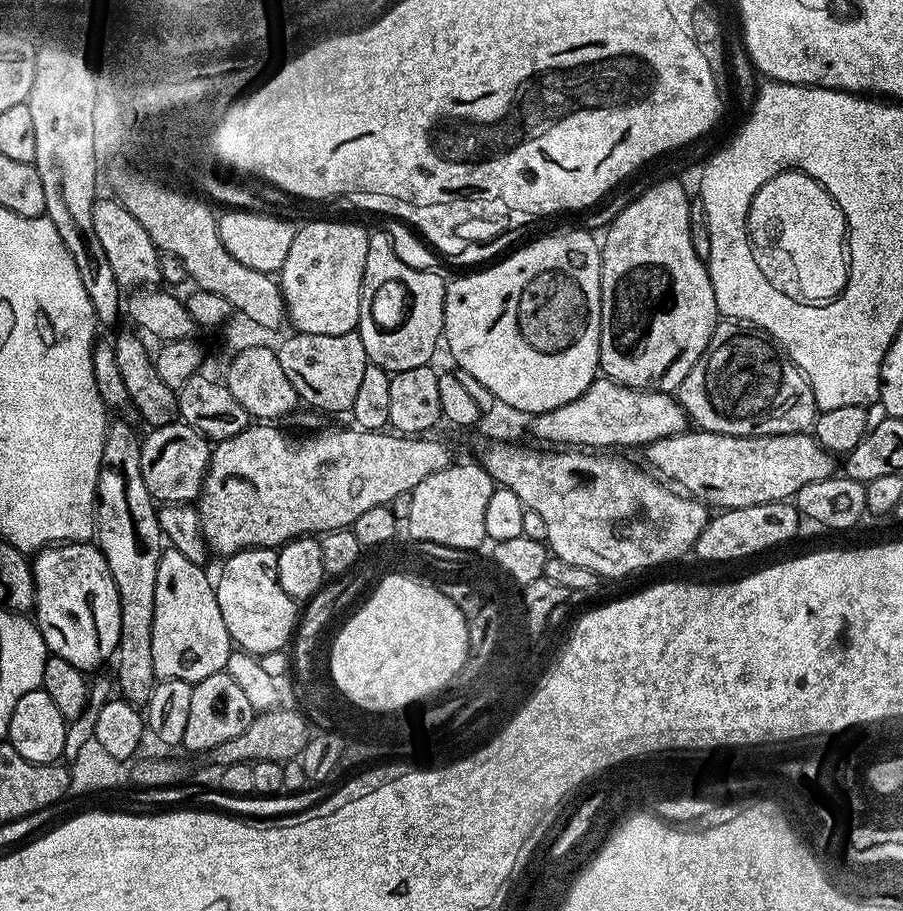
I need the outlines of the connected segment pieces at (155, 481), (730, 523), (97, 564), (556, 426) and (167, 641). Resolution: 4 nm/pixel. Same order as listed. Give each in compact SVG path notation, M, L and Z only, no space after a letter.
M177 422L162 430L141 431L135 437L134 460L138 478L148 495L157 500L184 500L193 491L205 455L205 445Z
M791 501L732 506L722 514L713 515L710 525L698 538L695 552L714 552L714 564L740 560L792 539L799 524L802 524L802 517Z
M67 538L58 540L58 541L40 541L40 543L29 547L26 552L26 563L28 565L28 603L26 606L27 615L30 617L32 625L36 627L36 633L42 638L42 646L45 650L47 650L49 657L53 660L57 660L58 662L66 662L66 666L70 666L70 670L78 670L78 674L82 674L85 678L92 678L95 676L103 675L103 672L107 667L108 669L113 665L116 661L116 652L119 646L119 624L120 624L120 614L119 614L119 596L115 592L115 584L112 581L110 570L107 568L107 562L104 561L104 556L99 553L99 550L95 547L93 541L90 541L86 538L81 538L79 540L69 540Z
M598 374L574 398L546 410L519 417L519 435L528 442L555 448L615 448L642 450L646 444L671 443L697 431L698 421L675 391L667 388L642 388L617 376Z
M164 550L158 558L155 571L154 607L151 617L151 669L156 680L181 680L188 685L198 678L217 671L225 650L230 647L222 634L222 622L218 622L218 610L214 610L212 584L204 572L191 560L191 555L175 550Z

